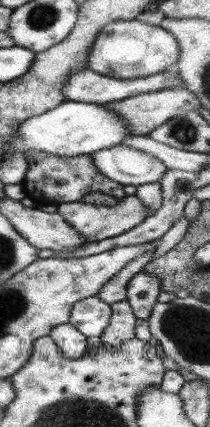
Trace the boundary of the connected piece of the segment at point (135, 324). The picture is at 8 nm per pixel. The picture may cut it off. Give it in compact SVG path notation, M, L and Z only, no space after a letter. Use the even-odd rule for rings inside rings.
M127 300L114 303L111 305L111 310L110 324L102 333L101 344L108 347L108 349L112 349L112 347L116 349L122 343L139 334L141 323L133 311L130 310Z

